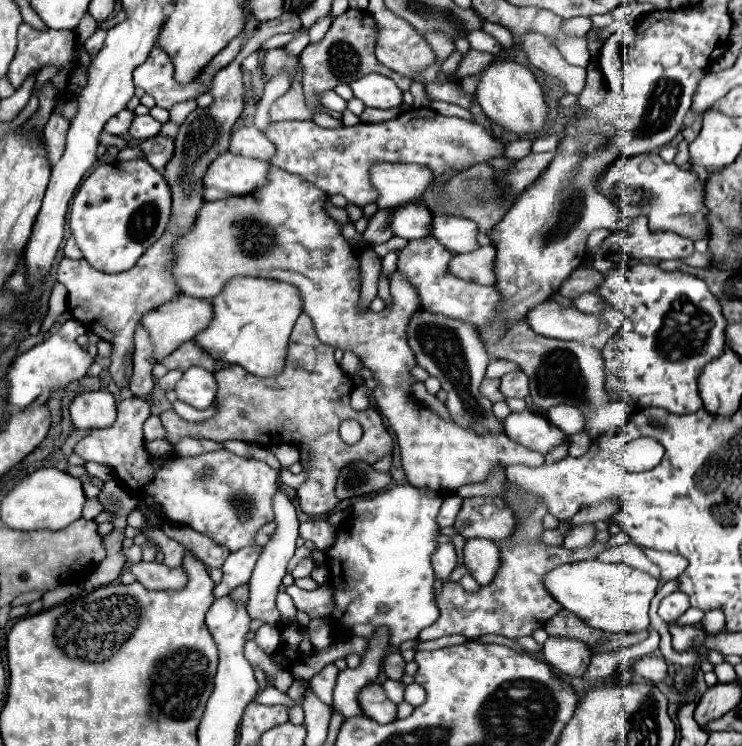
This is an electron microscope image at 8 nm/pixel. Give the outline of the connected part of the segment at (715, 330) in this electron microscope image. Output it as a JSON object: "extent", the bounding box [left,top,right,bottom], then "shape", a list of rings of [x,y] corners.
{"extent":[596,263,726,415],"shape":[[[638,263],[624,269],[610,269],[604,283],[596,293],[608,301],[612,307],[620,309],[630,321],[630,331],[620,331],[614,335],[616,349],[608,357],[608,349],[602,351],[606,361],[606,387],[614,399],[628,403],[638,403],[638,407],[662,407],[676,415],[688,415],[698,411],[704,403],[698,395],[696,377],[700,375],[704,363],[718,357],[726,345],[726,319],[722,315],[722,305],[708,289],[708,285],[694,275],[680,271],[662,271],[654,263]]]}

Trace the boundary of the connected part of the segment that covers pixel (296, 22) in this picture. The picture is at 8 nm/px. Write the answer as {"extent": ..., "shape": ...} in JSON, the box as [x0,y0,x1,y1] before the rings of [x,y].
{"extent":[246,12,302,57],"shape":[[[293,12],[283,13],[279,18],[270,20],[262,25],[246,42],[246,57],[260,49],[261,45],[270,37],[281,34],[295,32],[302,26],[298,14]]]}

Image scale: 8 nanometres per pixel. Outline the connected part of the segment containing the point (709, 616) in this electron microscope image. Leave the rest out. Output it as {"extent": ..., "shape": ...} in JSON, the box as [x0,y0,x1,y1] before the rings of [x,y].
{"extent":[702,609,725,635],"shape":[[[716,609],[705,614],[702,619],[703,630],[705,633],[715,635],[725,626],[725,617],[721,609]]]}

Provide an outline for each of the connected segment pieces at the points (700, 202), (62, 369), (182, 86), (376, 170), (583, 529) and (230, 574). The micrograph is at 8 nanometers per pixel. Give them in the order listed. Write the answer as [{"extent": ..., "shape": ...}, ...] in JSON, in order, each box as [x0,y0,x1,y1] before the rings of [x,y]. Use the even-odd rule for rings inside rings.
[{"extent":[598,151,710,241],"shape":[[[656,151],[618,159],[618,163],[602,173],[598,187],[626,217],[646,217],[650,231],[674,231],[690,241],[704,239],[710,233],[710,209],[704,205],[706,189],[698,183],[698,175],[692,169],[682,169],[676,163],[662,161]]]},{"extent":[6,319,94,409],"shape":[[[68,319],[58,333],[50,335],[46,341],[34,345],[26,353],[18,355],[18,359],[14,359],[6,371],[6,385],[8,385],[6,403],[12,407],[18,407],[18,409],[26,409],[44,391],[54,391],[58,387],[66,387],[68,383],[84,377],[90,363],[94,361],[94,357],[90,357],[76,343],[76,337],[82,333],[86,333],[86,327],[82,327],[82,323],[78,323],[76,319]]]},{"extent":[134,41,208,109],"shape":[[[158,41],[154,43],[148,59],[134,69],[134,83],[152,95],[156,99],[156,105],[164,109],[170,109],[178,101],[188,101],[208,91],[200,79],[178,83],[174,79],[174,65]]]},{"extent":[370,163,434,209],"shape":[[[376,163],[370,169],[370,179],[380,193],[380,199],[376,201],[378,207],[394,209],[420,201],[428,185],[434,181],[434,175],[422,165]]]},{"extent":[564,523,594,549],"shape":[[[584,523],[584,525],[570,525],[570,533],[564,539],[564,547],[568,549],[578,549],[582,545],[590,545],[594,539],[594,525],[592,523]]]},{"extent":[214,547,262,599],"shape":[[[246,547],[242,551],[230,553],[226,563],[222,565],[222,571],[224,571],[222,581],[214,587],[214,597],[216,599],[228,595],[234,587],[238,587],[238,585],[242,585],[250,579],[260,551],[262,551],[260,547]]]}]

